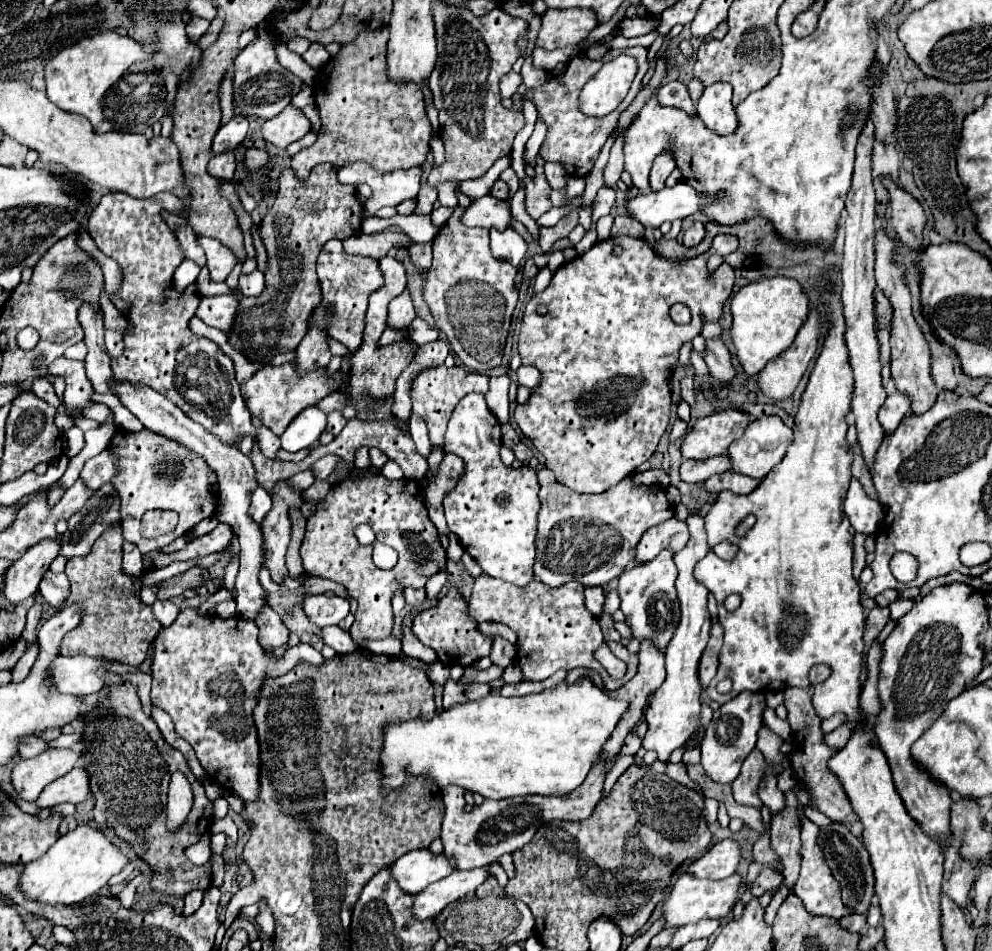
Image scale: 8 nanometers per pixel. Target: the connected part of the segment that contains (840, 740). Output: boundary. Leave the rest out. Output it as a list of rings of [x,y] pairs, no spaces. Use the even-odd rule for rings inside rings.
[[[842,724],[842,726],[836,728],[834,732],[826,734],[826,736],[824,736],[824,742],[828,742],[828,746],[832,746],[832,748],[842,748],[842,746],[848,742],[848,738],[850,738],[852,728],[854,728],[852,724]]]

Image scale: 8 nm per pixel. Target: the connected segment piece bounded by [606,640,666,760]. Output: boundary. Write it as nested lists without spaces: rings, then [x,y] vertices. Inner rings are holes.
[[[642,640],[638,654],[640,654],[640,664],[638,664],[636,676],[628,684],[624,684],[620,690],[608,692],[608,696],[612,696],[612,698],[630,702],[630,712],[626,712],[626,716],[622,716],[622,724],[618,724],[618,732],[614,732],[614,736],[610,736],[610,744],[606,744],[606,760],[620,752],[626,734],[638,722],[638,718],[644,714],[644,704],[646,704],[648,694],[658,690],[658,686],[666,678],[664,652],[660,648],[656,648],[656,644],[652,640]]]

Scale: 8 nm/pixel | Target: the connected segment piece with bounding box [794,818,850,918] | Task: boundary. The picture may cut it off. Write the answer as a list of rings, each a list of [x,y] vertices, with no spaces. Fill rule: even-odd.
[[[808,818],[802,820],[802,870],[800,870],[800,878],[794,884],[794,894],[798,894],[804,902],[804,906],[808,908],[808,912],[814,914],[826,914],[832,918],[842,918],[846,914],[850,914],[850,910],[842,904],[840,900],[840,892],[838,892],[838,882],[832,878],[830,868],[822,856],[822,850],[816,844],[816,836],[818,836],[818,826],[812,824]]]

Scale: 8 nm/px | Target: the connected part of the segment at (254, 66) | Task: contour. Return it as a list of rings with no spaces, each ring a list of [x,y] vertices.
[[[256,38],[234,60],[234,104],[246,116],[270,120],[278,116],[300,90],[302,80],[294,74],[290,76],[290,72],[278,64],[274,46],[268,40]]]

